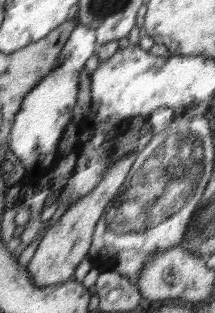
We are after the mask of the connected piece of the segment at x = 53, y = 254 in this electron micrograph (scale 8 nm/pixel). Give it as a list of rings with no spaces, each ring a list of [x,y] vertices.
[[[131,151],[127,153],[120,161],[114,162],[114,164],[109,167],[108,172],[105,173],[104,177],[100,180],[100,184],[93,189],[91,193],[84,196],[80,201],[75,202],[75,204],[71,204],[65,213],[57,220],[56,224],[47,229],[41,241],[38,242],[38,247],[36,248],[33,258],[31,258],[29,264],[27,264],[28,271],[30,274],[32,274],[30,278],[32,278],[37,285],[53,286],[73,279],[73,272],[75,272],[75,268],[77,268],[77,266],[81,264],[81,260],[87,256],[89,246],[92,246],[91,236],[95,236],[93,234],[93,228],[96,228],[96,225],[99,224],[99,220],[101,215],[104,213],[104,210],[107,208],[110,202],[112,202],[116,194],[125,186],[131,166],[135,164],[136,156],[137,155]]]

